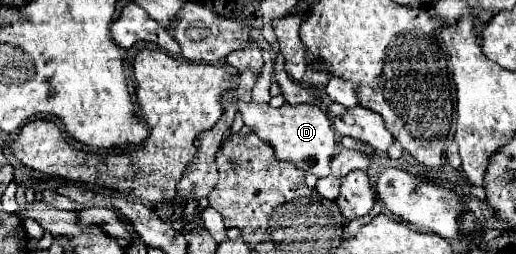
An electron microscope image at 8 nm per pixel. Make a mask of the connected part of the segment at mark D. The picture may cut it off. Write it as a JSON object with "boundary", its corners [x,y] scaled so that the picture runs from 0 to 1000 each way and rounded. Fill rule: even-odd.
{"boundary":[[[461,394],[461,449],[469,449],[473,488],[519,575],[527,575],[535,630],[562,638],[578,669],[593,685],[609,685],[616,701],[636,693],[636,638],[651,598],[651,528],[636,457],[612,409],[550,409],[543,425],[527,425],[519,409],[469,402]]]}

